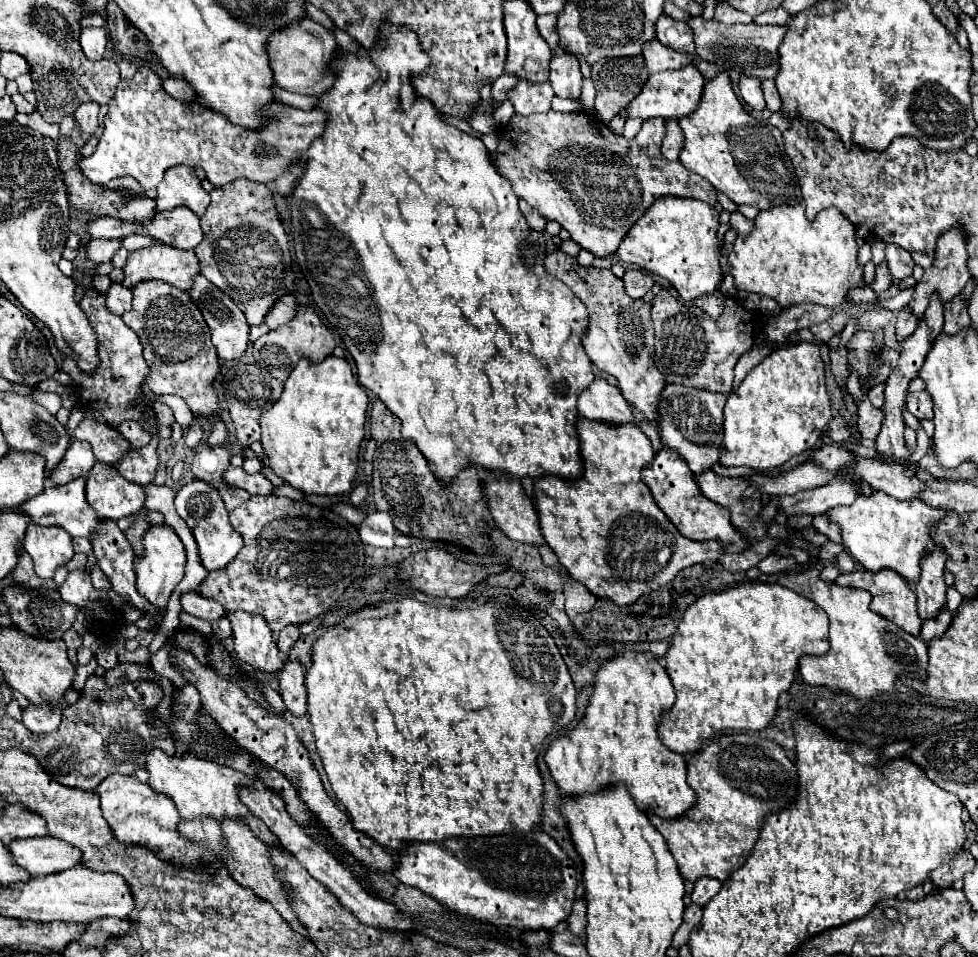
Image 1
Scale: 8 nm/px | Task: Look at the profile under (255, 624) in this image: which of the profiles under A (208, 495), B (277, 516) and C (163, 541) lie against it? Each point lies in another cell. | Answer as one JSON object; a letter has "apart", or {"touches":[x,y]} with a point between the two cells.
{"A":"apart","B":{"touches":[256,615]},"C":"apart"}

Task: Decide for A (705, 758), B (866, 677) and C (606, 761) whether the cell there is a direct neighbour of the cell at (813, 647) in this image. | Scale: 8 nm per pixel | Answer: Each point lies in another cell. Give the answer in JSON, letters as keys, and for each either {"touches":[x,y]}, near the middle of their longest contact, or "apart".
{"A":{"touches":[715,736]},"B":{"touches":[827,618]},"C":{"touches":[666,712]}}

